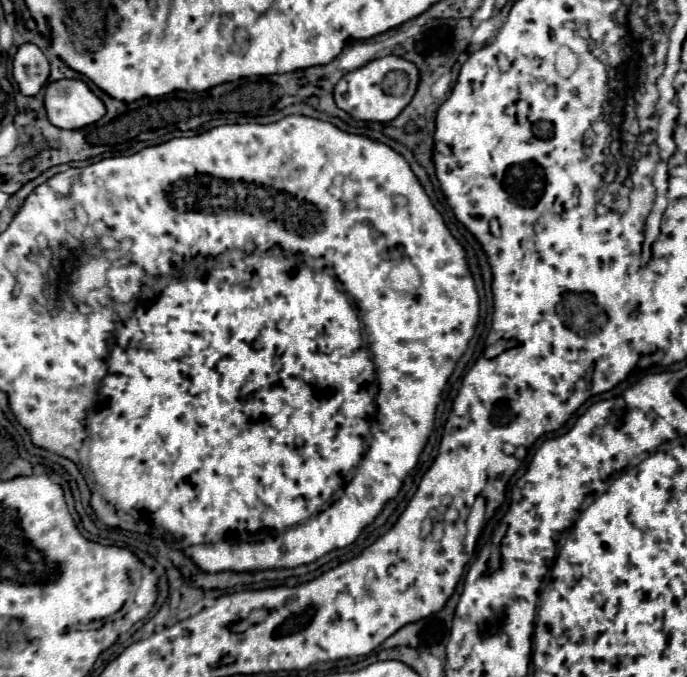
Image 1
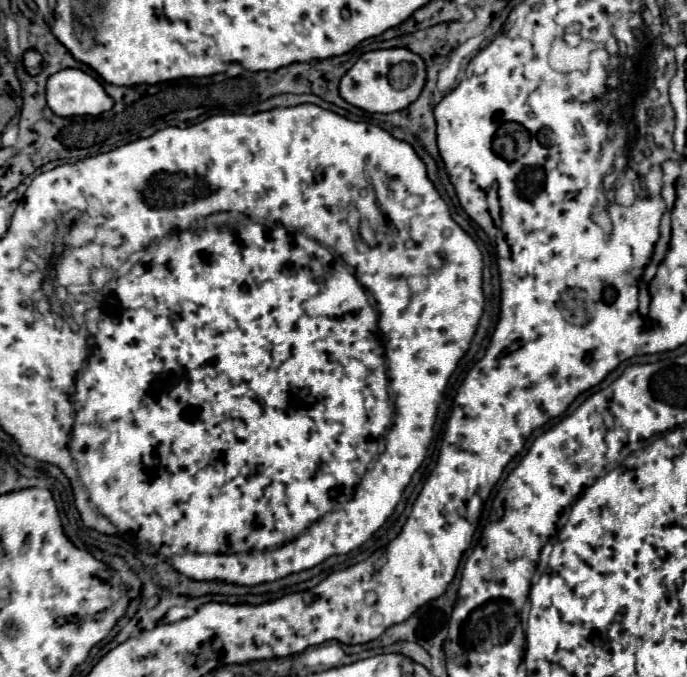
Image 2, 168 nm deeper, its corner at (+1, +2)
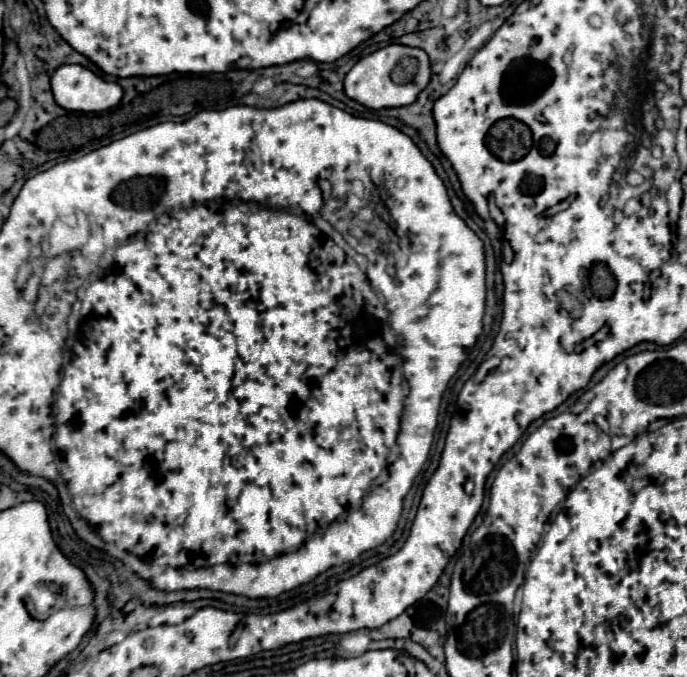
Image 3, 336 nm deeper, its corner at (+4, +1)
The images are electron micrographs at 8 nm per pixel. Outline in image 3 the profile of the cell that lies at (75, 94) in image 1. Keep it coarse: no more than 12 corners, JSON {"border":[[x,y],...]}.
{"border":[[82,65],[52,75],[56,103],[68,111],[116,107],[124,89]]}

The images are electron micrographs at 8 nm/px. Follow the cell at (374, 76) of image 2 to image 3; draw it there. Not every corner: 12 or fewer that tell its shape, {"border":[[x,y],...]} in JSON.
{"border":[[388,45],[344,79],[370,109],[414,103],[430,81],[426,51]]}

